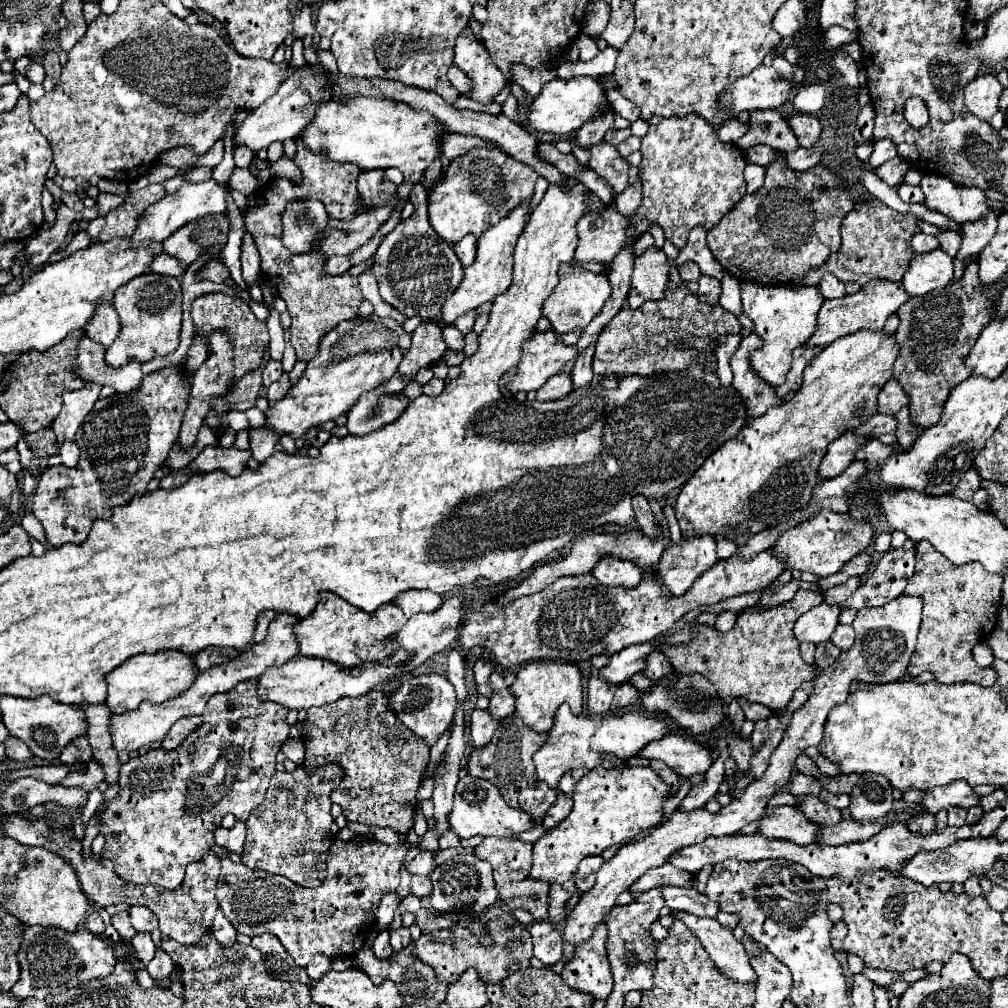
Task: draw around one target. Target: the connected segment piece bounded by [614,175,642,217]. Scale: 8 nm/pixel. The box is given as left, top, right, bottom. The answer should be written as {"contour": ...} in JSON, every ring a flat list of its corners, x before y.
{"contour":[[638,175,638,179,636,179,636,183,628,185,628,187,616,197,614,203,616,203,616,207,620,209,622,215,626,215,626,217,632,217,632,215,634,215,634,211,636,211,638,205,642,203,642,179,640,179,640,175]]}

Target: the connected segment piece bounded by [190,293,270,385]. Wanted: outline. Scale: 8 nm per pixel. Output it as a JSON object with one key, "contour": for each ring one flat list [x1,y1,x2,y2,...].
{"contour":[[206,293,206,295,200,295,192,309,190,309,190,315,192,315,192,323,194,323,194,333,204,337,206,339,206,351,210,353,210,333,212,331,226,331,232,339,232,347,234,347,234,357,232,357,232,363,234,363,234,373,232,373,232,385,236,381,240,381,246,373,250,371,256,371,262,363,262,355,264,355,264,349,268,347,268,329,266,329,266,323,264,321,258,321,254,317,254,313,250,311,248,303,242,301,242,299,232,299,224,293]]}

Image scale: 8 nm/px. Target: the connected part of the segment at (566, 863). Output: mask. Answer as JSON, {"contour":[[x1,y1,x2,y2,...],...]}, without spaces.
{"contour":[[598,765,578,781,572,795,574,809,570,817,534,843,534,865,530,875,546,883,570,881,584,857,600,855,608,847,632,841,640,831,662,825,664,801,670,797,670,787,650,767,604,769]]}

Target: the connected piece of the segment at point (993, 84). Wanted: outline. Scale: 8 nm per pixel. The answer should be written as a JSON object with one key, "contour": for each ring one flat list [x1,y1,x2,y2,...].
{"contour":[[992,73,976,75,964,87,964,107,982,121,988,121,998,111,998,97,1002,93,1002,85]]}

